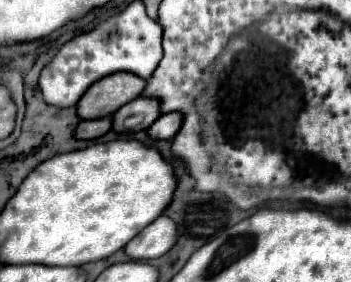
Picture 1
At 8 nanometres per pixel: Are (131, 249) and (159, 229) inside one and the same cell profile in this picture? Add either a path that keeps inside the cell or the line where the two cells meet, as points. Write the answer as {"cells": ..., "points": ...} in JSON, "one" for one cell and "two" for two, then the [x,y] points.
{"cells":"one","points":[[145,241]]}

